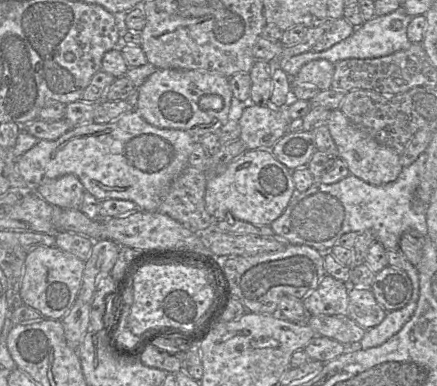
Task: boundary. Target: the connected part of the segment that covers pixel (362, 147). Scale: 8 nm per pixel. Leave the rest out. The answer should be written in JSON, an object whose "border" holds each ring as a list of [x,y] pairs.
{"border":[[[340,110],[330,111],[326,126],[337,147],[338,157],[346,163],[352,175],[375,186],[382,186],[397,179],[403,169],[398,154],[380,145],[368,133],[355,126]]]}

